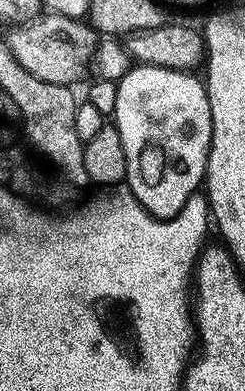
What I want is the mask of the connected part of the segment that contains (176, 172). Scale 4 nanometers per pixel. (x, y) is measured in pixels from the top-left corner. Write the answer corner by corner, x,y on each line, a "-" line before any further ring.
137,63
117,82
117,90
119,95
115,99
112,120
119,131
119,139
123,139
123,152
127,154
124,184
151,216
171,218
183,208
191,194
202,188
205,179
211,147
211,103
204,80
192,72
180,73

